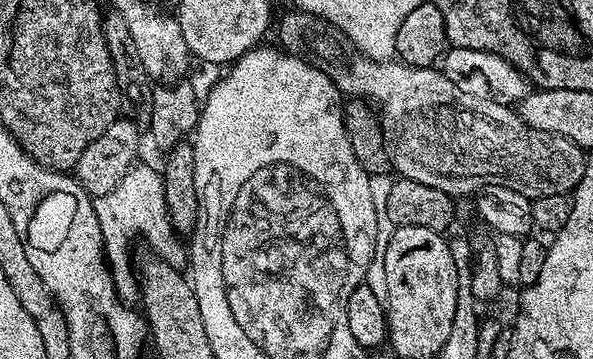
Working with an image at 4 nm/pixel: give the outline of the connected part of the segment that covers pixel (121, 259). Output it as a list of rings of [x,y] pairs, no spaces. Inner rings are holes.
[[[136,164],[129,170],[117,185],[117,188],[110,193],[106,193],[100,198],[93,199],[94,211],[97,219],[100,221],[101,234],[106,233],[106,226],[126,226],[122,234],[114,230],[114,242],[110,238],[104,241],[105,252],[114,250],[114,254],[106,254],[107,265],[110,267],[110,274],[113,276],[114,288],[121,301],[132,304],[140,296],[139,281],[134,273],[134,264],[128,256],[128,250],[132,244],[132,239],[138,236],[146,240],[147,247],[153,250],[158,246],[155,254],[159,258],[166,259],[166,250],[178,250],[178,258],[167,260],[169,266],[183,267],[188,260],[188,254],[179,237],[176,237],[176,231],[172,226],[166,226],[167,222],[158,222],[158,218],[169,218],[165,202],[165,190],[163,188],[163,175],[150,166]],[[174,238],[174,246],[166,246],[166,241]]]

